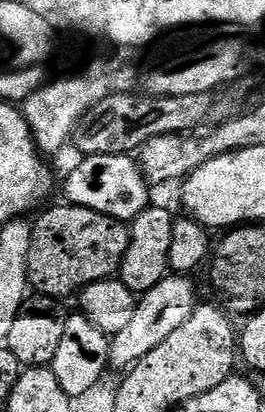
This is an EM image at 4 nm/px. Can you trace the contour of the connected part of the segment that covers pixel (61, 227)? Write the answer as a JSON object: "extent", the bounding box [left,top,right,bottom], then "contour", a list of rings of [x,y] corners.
{"extent":[28,202,132,298],"contour":[[[67,202],[61,204],[61,208],[52,208],[49,212],[41,211],[39,213],[41,216],[32,224],[28,283],[33,293],[46,297],[63,298],[62,296],[72,295],[75,297],[94,282],[113,279],[126,258],[126,250],[132,237],[129,225],[125,221],[116,220],[106,214],[98,214],[98,210],[79,208],[76,204]]]}

